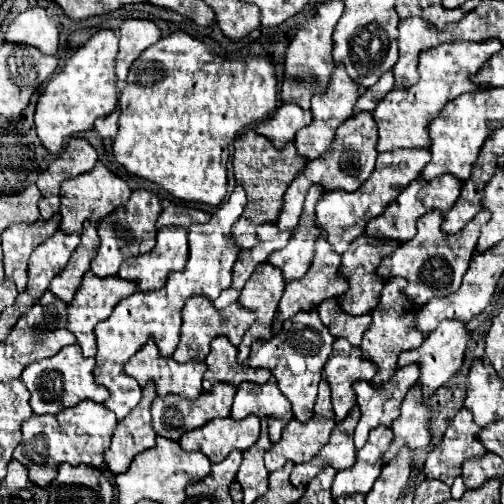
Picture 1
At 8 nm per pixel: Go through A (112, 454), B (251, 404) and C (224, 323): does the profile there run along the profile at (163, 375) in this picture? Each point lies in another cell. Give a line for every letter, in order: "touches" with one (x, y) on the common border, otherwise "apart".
A: touches (154, 385)
B: apart
C: touches (186, 361)

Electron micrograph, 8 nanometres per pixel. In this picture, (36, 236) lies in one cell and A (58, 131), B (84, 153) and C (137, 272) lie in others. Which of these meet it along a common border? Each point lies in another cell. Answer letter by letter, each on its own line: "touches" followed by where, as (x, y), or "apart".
A: apart
B: touches (50, 218)
C: apart

